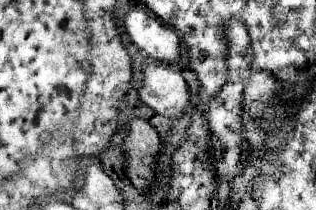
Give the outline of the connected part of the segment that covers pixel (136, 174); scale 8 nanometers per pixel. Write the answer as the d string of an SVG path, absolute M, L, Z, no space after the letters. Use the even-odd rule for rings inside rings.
M130 118L128 132L122 146L124 146L124 156L126 156L126 174L130 182L140 192L144 192L154 178L152 162L160 148L158 132L146 120Z

